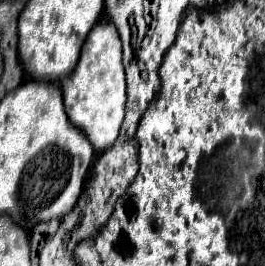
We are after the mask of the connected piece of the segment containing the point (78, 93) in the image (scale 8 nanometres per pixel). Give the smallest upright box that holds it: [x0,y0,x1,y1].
[62,21,126,151]

